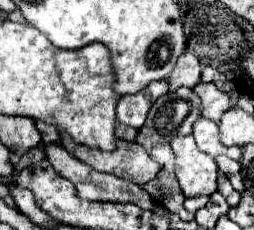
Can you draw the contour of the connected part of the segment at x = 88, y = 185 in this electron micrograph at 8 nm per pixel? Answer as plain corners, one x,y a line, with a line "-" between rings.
48,143
48,145
42,145
48,161
52,163
54,171
58,175
62,175
64,179
72,181
76,191
78,191
78,197
80,199
90,199
90,201
122,201
122,203
136,203
138,207
142,209
154,209
154,201
152,197
136,183
130,183
126,179
120,179
116,175
110,175
110,173
100,173
100,171
94,171
90,165
78,161
76,157
72,157
64,147
60,147
58,143

